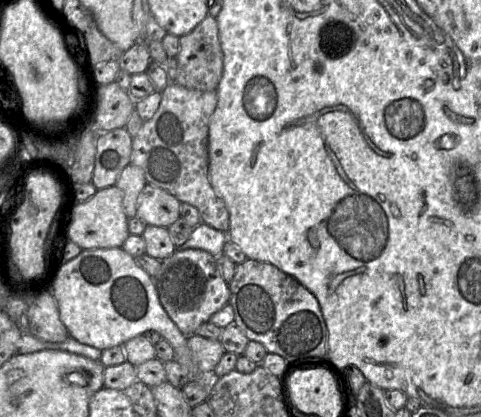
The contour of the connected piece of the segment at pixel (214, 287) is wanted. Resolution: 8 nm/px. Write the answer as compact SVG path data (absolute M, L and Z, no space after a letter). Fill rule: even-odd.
M191 248L184 249L184 250L176 249L171 256L163 259L163 260L160 260L160 261L161 261L161 268L160 268L158 274L152 278L154 280L154 284L155 284L161 305L165 309L165 311L168 314L168 316L170 317L170 319L176 324L178 329L185 336L193 335L193 334L195 334L196 329L201 324L203 324L205 322L209 322L210 317L228 303L229 298L230 298L229 284L224 280L224 278L221 274L220 268L217 264L216 257L214 257L212 254L210 254L209 252L207 252L205 250L191 249Z

